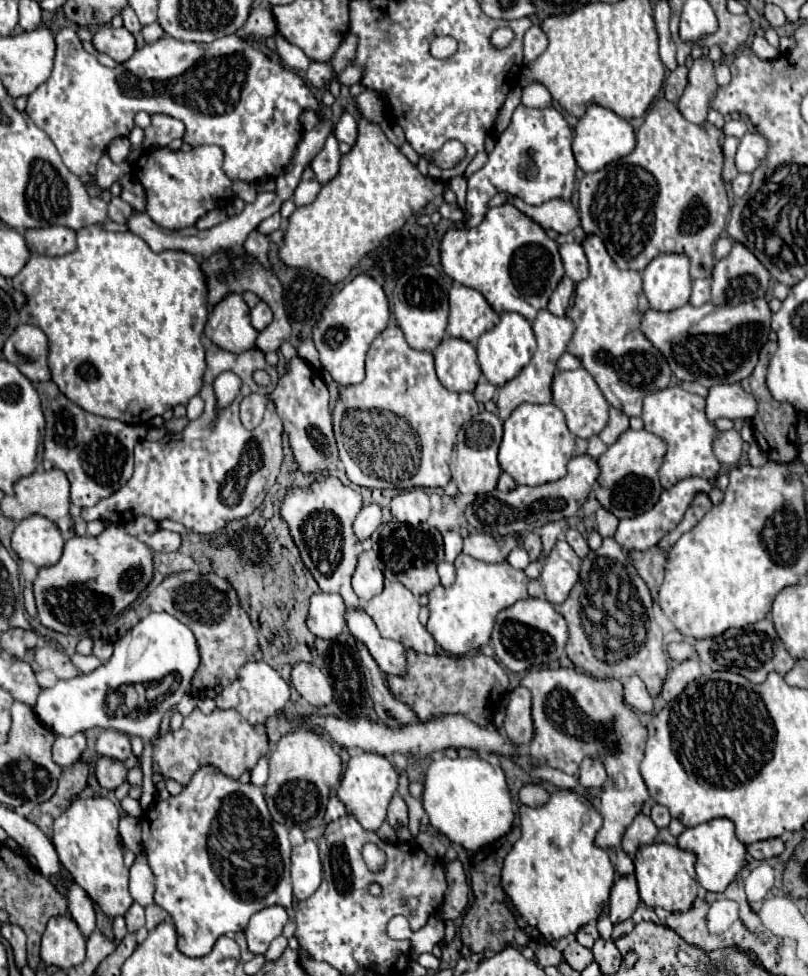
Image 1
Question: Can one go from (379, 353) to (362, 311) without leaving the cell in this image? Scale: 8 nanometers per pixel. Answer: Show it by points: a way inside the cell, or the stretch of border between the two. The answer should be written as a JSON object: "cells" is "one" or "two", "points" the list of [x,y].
{"cells":"two","points":[[340,388],[358,385],[363,382],[363,379],[365,379],[367,353],[373,341],[379,336],[379,333],[382,333],[392,320]]}

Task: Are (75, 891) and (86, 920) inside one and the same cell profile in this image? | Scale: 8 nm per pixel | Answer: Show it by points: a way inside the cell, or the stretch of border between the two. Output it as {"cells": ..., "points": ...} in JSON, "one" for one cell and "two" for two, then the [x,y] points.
{"cells":"one","points":[[75,906]]}

